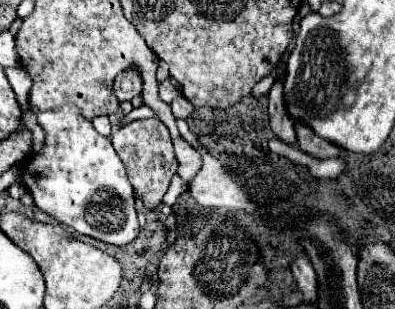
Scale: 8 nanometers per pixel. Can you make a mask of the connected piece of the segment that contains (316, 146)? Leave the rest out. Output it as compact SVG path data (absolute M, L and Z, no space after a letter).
M302 122L295 123L296 131L299 134L296 134L296 144L316 156L316 158L336 158L340 154L338 146L334 146L332 142L326 142L324 138L318 138L318 134L314 134L314 130L311 130L307 125Z

